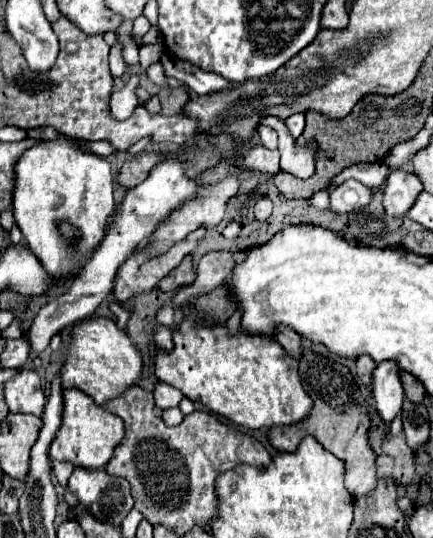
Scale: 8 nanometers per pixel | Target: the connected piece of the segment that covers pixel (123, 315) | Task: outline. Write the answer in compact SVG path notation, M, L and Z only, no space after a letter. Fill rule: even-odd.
M117 302L110 303L110 310L117 319L118 327L127 332L127 321L130 318L130 313Z

